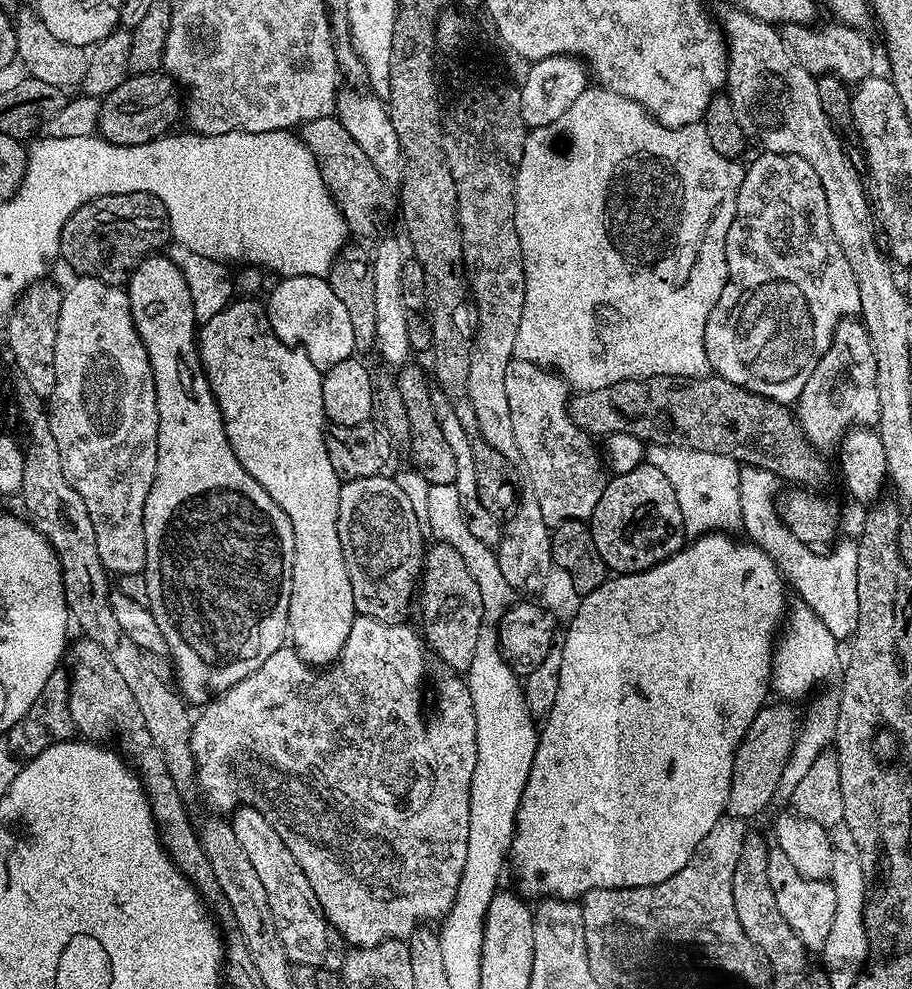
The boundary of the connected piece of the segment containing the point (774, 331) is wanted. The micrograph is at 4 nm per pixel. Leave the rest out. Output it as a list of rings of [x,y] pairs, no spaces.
[[[761,151],[759,155],[752,165],[750,163],[747,165],[744,181],[738,190],[738,206],[734,222],[730,222],[730,234],[726,234],[728,281],[726,286],[722,286],[722,294],[718,294],[714,310],[710,310],[704,345],[708,367],[715,375],[726,378],[759,396],[776,400],[780,404],[791,405],[802,394],[802,386],[806,386],[806,378],[814,374],[814,366],[818,366],[822,354],[826,354],[834,330],[840,325],[840,321],[855,317],[859,313],[858,282],[854,279],[854,270],[850,270],[850,262],[846,262],[846,254],[842,254],[842,246],[838,246],[838,238],[834,238],[834,230],[830,226],[830,210],[826,206],[826,190],[822,190],[822,182],[818,182],[814,166],[810,166],[806,158],[790,154]]]

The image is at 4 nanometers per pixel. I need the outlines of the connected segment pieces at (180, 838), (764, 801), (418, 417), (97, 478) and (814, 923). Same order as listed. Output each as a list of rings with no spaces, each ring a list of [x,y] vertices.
[[[87,638],[73,639],[70,644],[70,660],[72,656],[72,672],[68,676],[68,709],[75,731],[88,738],[100,738],[103,732],[116,728],[116,736],[120,739],[119,751],[130,761],[131,767],[140,778],[140,785],[148,796],[152,816],[156,819],[156,827],[160,829],[160,841],[164,849],[176,863],[176,869],[192,881],[192,885],[209,905],[214,906],[217,917],[231,917],[232,910],[224,894],[218,886],[218,878],[214,878],[214,870],[200,846],[197,829],[192,828],[192,820],[184,809],[181,789],[174,786],[170,772],[166,770],[165,759],[158,746],[154,746],[154,738],[142,720],[142,710],[138,710],[138,702],[134,702],[134,694],[126,686],[122,674],[110,658],[102,651],[98,642]]]
[[[765,703],[764,707],[758,710],[754,722],[750,722],[750,730],[746,730],[734,754],[734,774],[730,778],[727,815],[741,818],[758,815],[775,798],[780,783],[785,783],[786,762],[796,745],[798,716],[796,720],[796,712],[792,709],[795,707],[791,703],[772,703]]]
[[[408,362],[396,373],[394,385],[402,398],[402,406],[409,423],[409,434],[406,446],[412,451],[412,464],[416,467],[418,475],[424,479],[425,485],[430,484],[455,484],[458,474],[458,465],[454,463],[454,454],[450,450],[446,438],[442,434],[442,426],[438,426],[438,418],[434,414],[432,405],[433,385],[430,376],[423,372],[415,362]]]
[[[76,276],[73,281],[69,288],[63,289],[62,310],[58,310],[58,339],[54,342],[54,382],[56,385],[52,395],[46,400],[48,421],[50,422],[50,431],[54,434],[54,442],[58,442],[58,454],[62,454],[62,470],[66,474],[68,484],[74,486],[74,490],[78,490],[82,502],[86,502],[86,514],[90,514],[90,522],[94,522],[94,534],[98,538],[98,558],[102,558],[102,566],[109,574],[119,578],[144,571],[146,494],[150,494],[150,486],[154,482],[154,474],[158,466],[158,402],[156,401],[150,358],[146,354],[146,346],[134,326],[127,291],[119,284],[107,284],[98,278],[89,276]]]
[[[783,854],[769,855],[766,874],[770,878],[770,888],[777,892],[776,901],[782,918],[798,934],[798,938],[809,950],[823,949],[826,938],[829,937],[830,926],[834,923],[838,892],[828,885],[824,878],[809,878],[792,865],[790,858]]]

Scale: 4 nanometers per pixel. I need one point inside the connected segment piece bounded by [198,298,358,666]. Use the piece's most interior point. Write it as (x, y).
(270, 395)

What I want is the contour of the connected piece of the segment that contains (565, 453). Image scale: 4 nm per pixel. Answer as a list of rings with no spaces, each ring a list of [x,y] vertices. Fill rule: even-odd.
[[[513,359],[506,370],[506,399],[510,401],[510,426],[514,426],[514,442],[518,442],[522,468],[528,471],[530,490],[538,498],[538,507],[542,510],[542,518],[546,518],[549,526],[555,526],[567,520],[591,521],[594,506],[598,506],[598,498],[602,498],[602,490],[606,483],[606,464],[596,453],[593,437],[583,432],[572,421],[568,413],[570,389],[563,376],[551,368],[543,368],[541,364]]]

